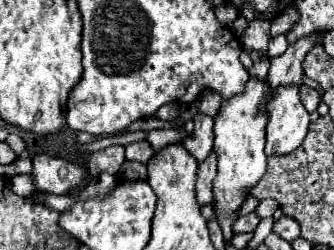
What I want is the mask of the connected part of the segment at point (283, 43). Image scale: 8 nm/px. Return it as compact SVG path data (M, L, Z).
M278 35L278 37L274 37L274 39L270 41L268 53L270 53L270 57L280 57L280 55L286 51L286 47L288 47L286 37L284 37L284 35Z

